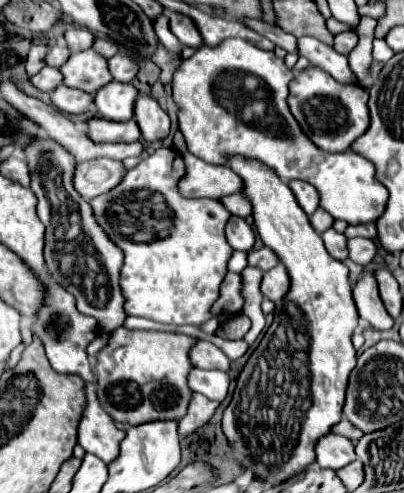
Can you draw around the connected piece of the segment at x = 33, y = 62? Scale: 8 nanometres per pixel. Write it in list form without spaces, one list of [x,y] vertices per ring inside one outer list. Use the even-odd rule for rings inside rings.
[[[36,45],[36,47],[30,49],[30,53],[26,57],[26,73],[28,73],[28,77],[36,75],[44,67],[44,55],[46,55],[46,49],[42,45]]]

